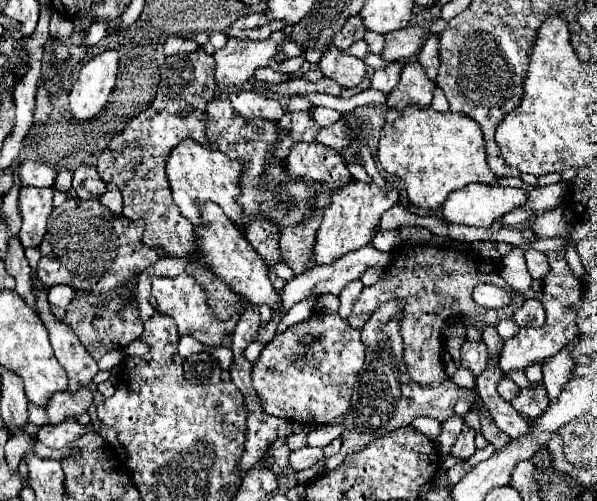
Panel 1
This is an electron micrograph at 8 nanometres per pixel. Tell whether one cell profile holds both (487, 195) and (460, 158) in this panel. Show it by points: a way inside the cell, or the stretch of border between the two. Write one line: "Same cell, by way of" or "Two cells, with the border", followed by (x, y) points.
Two cells, with the border (442, 207), (451, 192), (465, 188), (467, 184), (494, 185), (496, 183)

